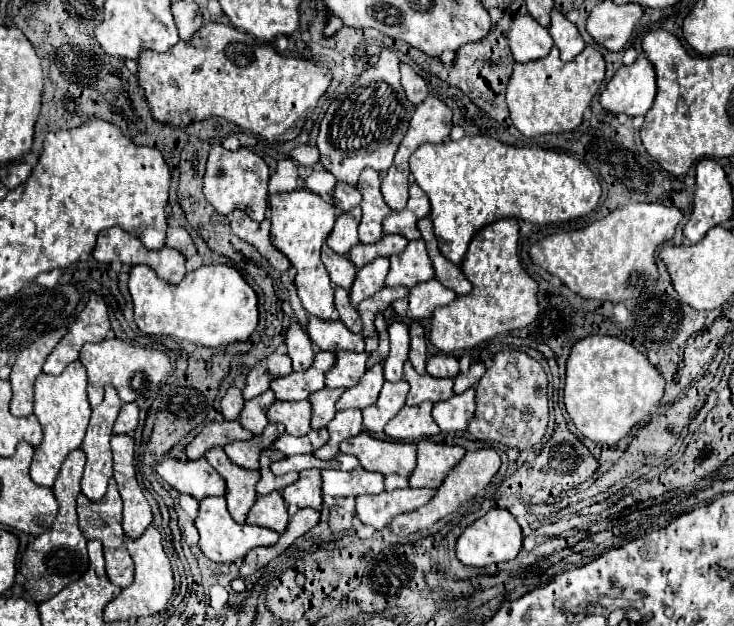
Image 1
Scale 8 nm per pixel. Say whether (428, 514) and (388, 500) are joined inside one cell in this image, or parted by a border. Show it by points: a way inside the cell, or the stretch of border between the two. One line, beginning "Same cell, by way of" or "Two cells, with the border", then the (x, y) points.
Two cells, with the border (390, 526), (390, 520), (393, 520), (397, 515), (415, 511), (415, 509), (426, 505), (431, 500), (431, 497), (433, 497), (434, 490)

